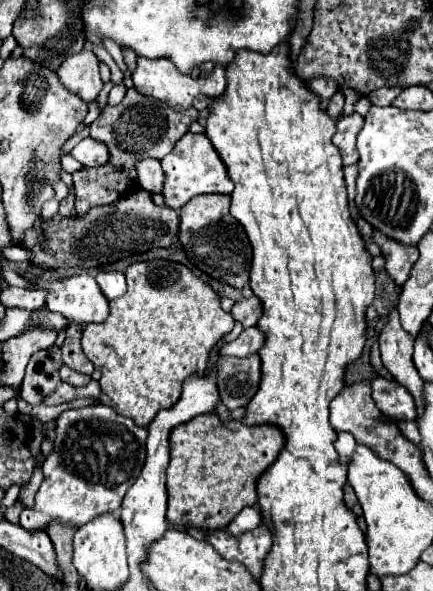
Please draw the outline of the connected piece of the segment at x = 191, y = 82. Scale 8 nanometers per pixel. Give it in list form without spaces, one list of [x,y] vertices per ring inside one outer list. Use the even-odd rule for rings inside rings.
[[[138,59],[138,69],[132,73],[134,79],[134,87],[150,97],[156,97],[160,101],[164,101],[168,107],[176,109],[176,111],[186,111],[188,107],[192,107],[192,101],[198,95],[204,97],[218,97],[224,93],[226,89],[226,75],[224,69],[220,65],[216,65],[216,69],[206,77],[206,79],[192,79],[190,75],[180,73],[172,61],[168,59]]]

